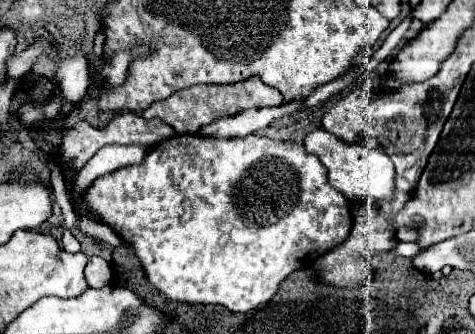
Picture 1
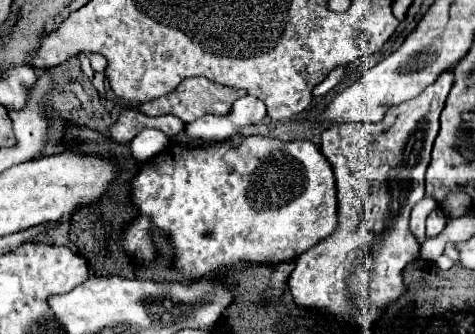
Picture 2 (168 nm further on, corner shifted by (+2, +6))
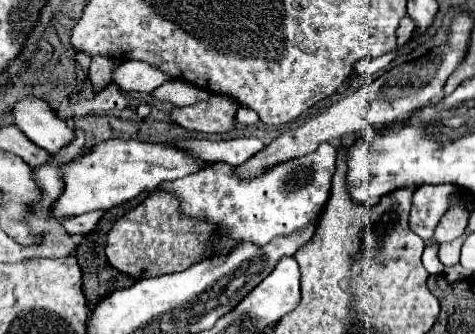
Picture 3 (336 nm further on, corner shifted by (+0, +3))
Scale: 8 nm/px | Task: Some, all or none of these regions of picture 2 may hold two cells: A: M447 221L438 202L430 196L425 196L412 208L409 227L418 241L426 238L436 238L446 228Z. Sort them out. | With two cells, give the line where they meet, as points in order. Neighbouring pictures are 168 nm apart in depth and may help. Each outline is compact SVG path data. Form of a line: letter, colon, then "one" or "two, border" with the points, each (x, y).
A: two, border (439, 207), (425, 220), (424, 232), (427, 237)

